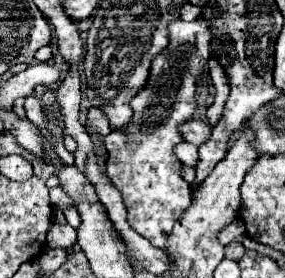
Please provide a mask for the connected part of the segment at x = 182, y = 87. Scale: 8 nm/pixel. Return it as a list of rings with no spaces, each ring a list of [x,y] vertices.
[[[199,18],[193,22],[171,22],[169,34],[169,46],[153,58],[149,82],[131,100],[131,108],[135,110],[131,122],[123,130],[105,136],[109,152],[105,172],[123,194],[127,220],[157,248],[165,248],[167,234],[171,234],[173,224],[191,204],[191,188],[177,172],[181,164],[173,154],[173,146],[183,140],[177,126],[189,120],[195,112],[197,80],[209,70],[207,60],[211,52],[211,30],[207,30],[207,22],[199,22]]]

